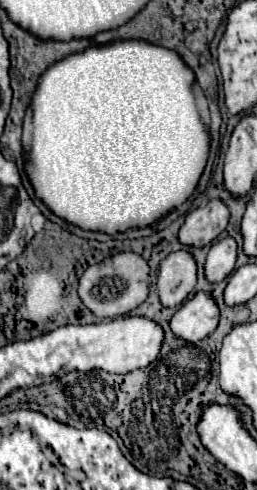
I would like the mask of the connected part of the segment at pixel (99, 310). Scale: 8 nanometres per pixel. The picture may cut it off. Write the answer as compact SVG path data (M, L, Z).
M118 253L108 261L88 267L78 283L78 297L96 317L120 317L136 309L148 297L148 263L136 253Z

